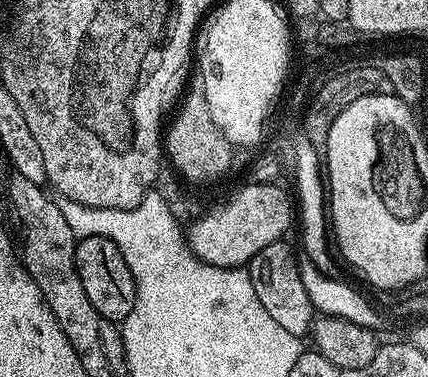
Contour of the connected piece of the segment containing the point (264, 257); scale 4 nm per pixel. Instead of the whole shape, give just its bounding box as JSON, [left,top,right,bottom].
[248,241,316,337]

